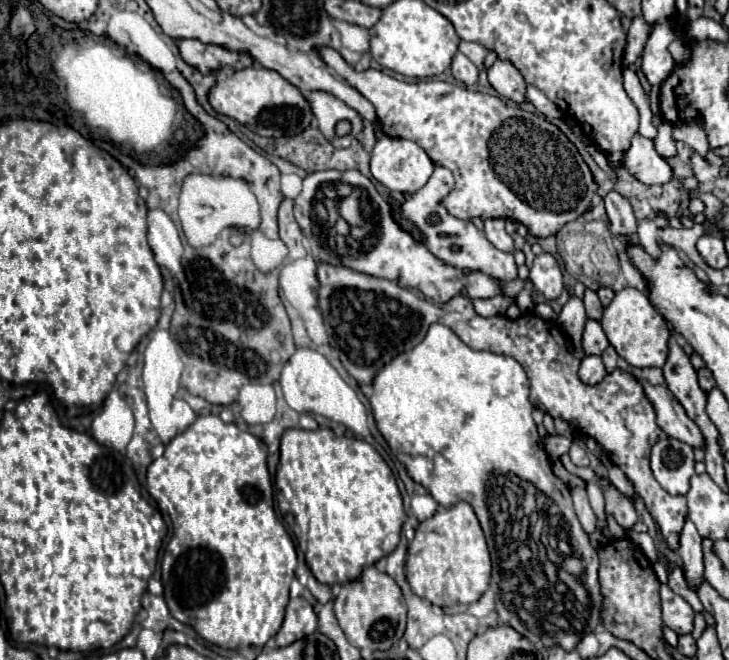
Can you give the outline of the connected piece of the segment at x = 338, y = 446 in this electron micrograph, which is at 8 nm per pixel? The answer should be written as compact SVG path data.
M290 428L280 440L280 462L274 476L278 492L278 507L283 517L291 513L294 518L292 531L299 548L305 554L306 564L322 584L344 584L360 576L362 568L372 566L378 558L390 554L400 540L402 524L406 520L402 508L402 496L396 480L382 460L382 456L364 440L336 436L330 428L302 430Z

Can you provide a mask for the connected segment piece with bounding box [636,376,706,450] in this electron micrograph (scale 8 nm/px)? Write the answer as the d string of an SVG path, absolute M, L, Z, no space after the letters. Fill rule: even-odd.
M636 376L636 380L644 386L644 396L652 402L658 414L658 426L672 438L678 438L694 448L706 448L706 440L698 424L686 414L684 406L672 396L666 386L652 386L648 380Z

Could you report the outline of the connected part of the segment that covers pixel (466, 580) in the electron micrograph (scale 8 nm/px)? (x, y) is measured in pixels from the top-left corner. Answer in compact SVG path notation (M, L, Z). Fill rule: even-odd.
M468 502L450 508L438 506L436 514L416 528L416 536L408 546L406 580L412 592L426 600L436 600L446 608L452 604L476 602L490 584L490 554L484 532Z

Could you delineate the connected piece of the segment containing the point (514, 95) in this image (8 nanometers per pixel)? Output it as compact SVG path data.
M496 60L490 68L488 68L488 80L492 84L492 88L502 94L504 98L510 98L514 102L524 102L524 90L526 90L526 82L522 78L522 74L514 68L512 62L508 60Z

